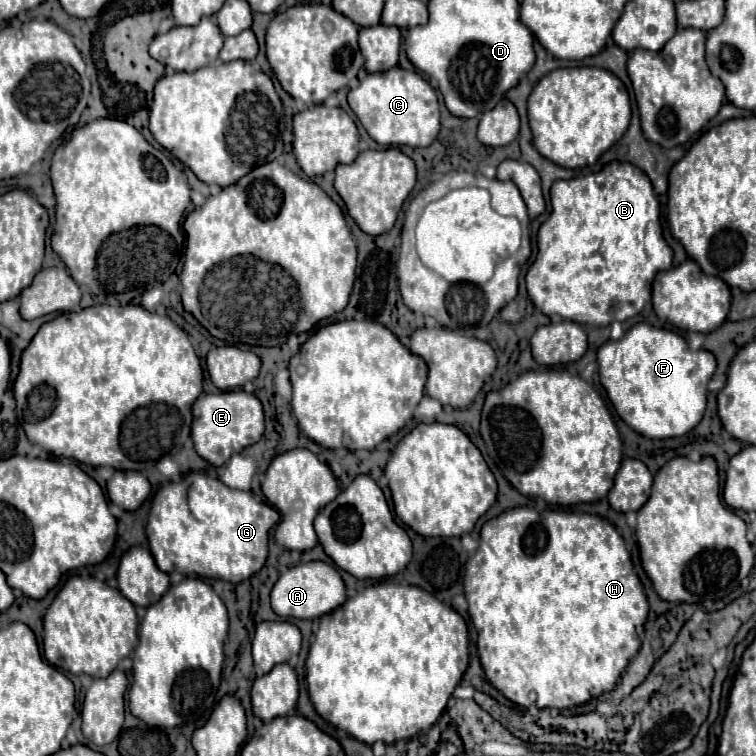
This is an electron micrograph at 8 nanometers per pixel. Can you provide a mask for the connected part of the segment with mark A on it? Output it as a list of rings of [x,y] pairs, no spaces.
[[[309,561],[295,567],[289,567],[271,591],[271,607],[281,617],[297,619],[317,619],[345,601],[345,583],[337,569],[325,561]]]

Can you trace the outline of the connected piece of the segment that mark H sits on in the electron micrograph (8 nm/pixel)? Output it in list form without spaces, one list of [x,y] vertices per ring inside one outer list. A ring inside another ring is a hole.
[[[515,507],[509,509],[495,519],[487,521],[481,529],[481,543],[475,555],[467,561],[465,569],[465,597],[469,603],[469,617],[471,625],[477,631],[477,649],[481,657],[483,671],[489,679],[489,683],[499,689],[509,701],[521,705],[521,707],[531,707],[537,705],[539,709],[545,707],[555,707],[555,709],[569,709],[575,705],[583,705],[593,697],[599,697],[603,693],[609,693],[625,667],[629,665],[631,657],[637,655],[641,647],[641,637],[643,637],[643,625],[649,613],[649,603],[643,591],[643,585],[633,569],[631,555],[625,547],[623,537],[619,535],[617,527],[609,523],[607,519],[599,515],[589,515],[589,513],[578,513],[573,511],[559,511],[559,509],[545,509],[537,511],[531,507]]]

